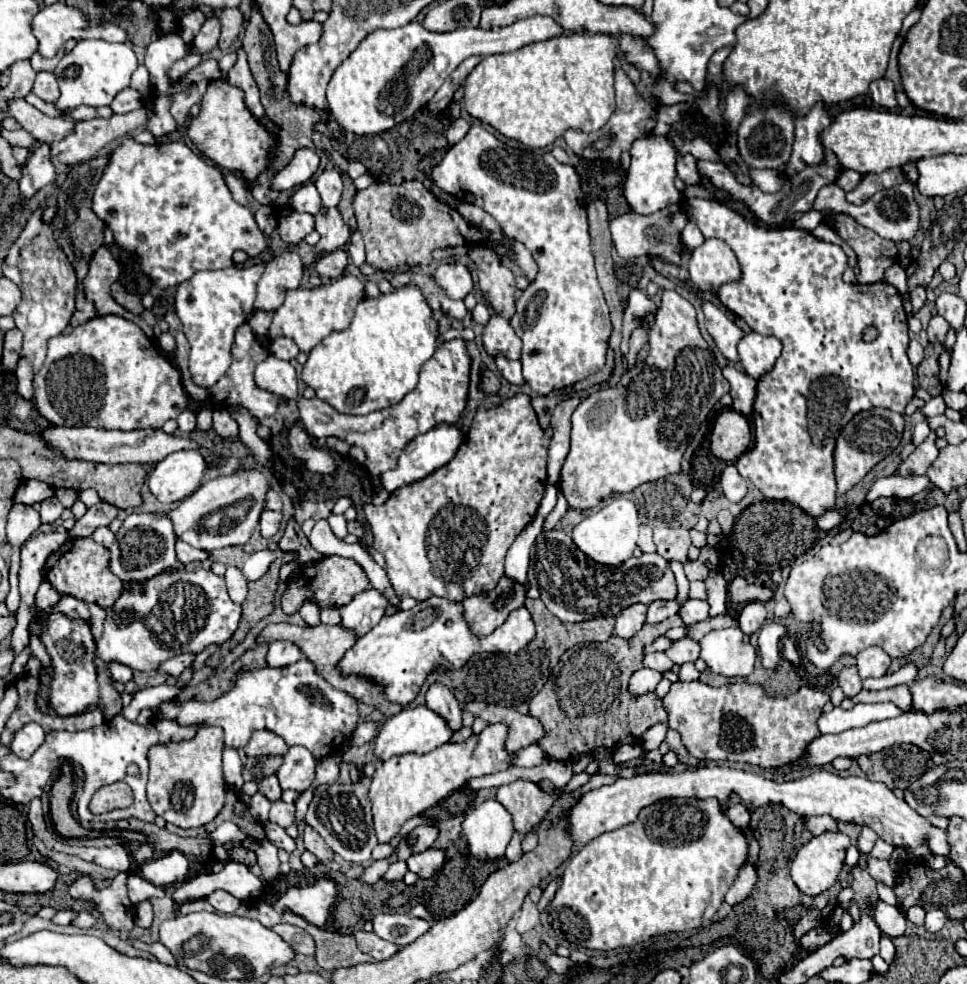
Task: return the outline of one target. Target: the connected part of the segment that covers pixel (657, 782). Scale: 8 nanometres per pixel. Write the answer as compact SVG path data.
M701 765L687 769L683 773L639 773L629 779L617 779L613 785L603 785L585 793L569 813L571 817L571 839L575 843L585 845L587 841L599 837L601 833L613 831L617 827L629 825L637 821L637 815L643 807L671 797L689 797L689 799L703 799L715 797L719 803L729 803L731 793L737 793L741 803L755 811L769 803L779 803L789 811L797 813L799 817L809 815L831 815L835 821L841 823L857 823L871 827L885 843L891 847L913 849L919 845L927 845L933 855L951 857L951 845L947 841L947 831L931 825L925 817L913 811L903 799L897 799L893 791L883 785L863 777L841 777L837 773L829 773L825 769L815 769L807 777L793 779L793 781L771 781L757 773L737 771L719 765Z

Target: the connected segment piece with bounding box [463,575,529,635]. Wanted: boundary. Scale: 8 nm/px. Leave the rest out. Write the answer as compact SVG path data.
M503 575L491 593L467 597L463 601L463 607L467 613L467 621L471 621L471 629L475 629L475 633L479 635L493 633L507 621L507 617L515 609L525 607L527 589L529 587L525 583L517 583Z

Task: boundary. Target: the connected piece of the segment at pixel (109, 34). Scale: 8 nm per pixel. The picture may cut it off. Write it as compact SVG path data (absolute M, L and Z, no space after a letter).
M55 3L55 5L41 9L33 19L33 33L39 41L39 53L43 57L53 57L69 39L75 39L75 41L79 41L79 39L105 39L111 43L125 43L127 41L127 33L119 25L115 25L113 21L95 21L95 27L93 27L77 7L69 7L65 3Z

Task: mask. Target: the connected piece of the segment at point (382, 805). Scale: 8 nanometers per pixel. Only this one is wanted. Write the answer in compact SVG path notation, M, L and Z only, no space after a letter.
M493 723L487 725L479 735L473 733L463 743L445 743L425 755L407 753L377 763L369 797L373 801L373 821L379 843L389 843L407 819L437 805L449 793L467 785L469 779L509 769L515 753L505 747L507 735L509 727L505 723Z

